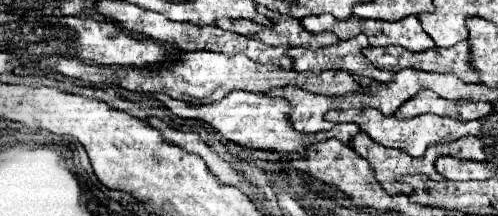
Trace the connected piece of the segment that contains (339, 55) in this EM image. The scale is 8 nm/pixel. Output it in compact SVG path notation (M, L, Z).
M364 34L350 38L346 42L338 42L332 46L324 46L318 50L304 50L300 46L288 48L288 56L292 58L292 68L296 72L324 72L324 70L346 70L350 74L366 76L378 82L392 80L394 74L382 72L372 66L370 60L362 54L362 48L367 48L368 39Z

